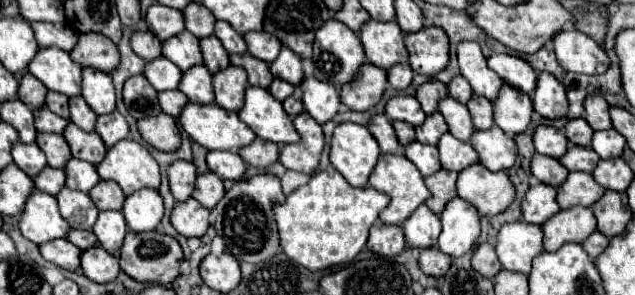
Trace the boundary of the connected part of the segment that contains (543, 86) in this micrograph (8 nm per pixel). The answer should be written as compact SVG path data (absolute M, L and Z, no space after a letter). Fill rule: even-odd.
M541 73L537 77L537 89L531 101L533 101L533 109L545 119L567 117L569 101L567 101L565 89L551 73Z

